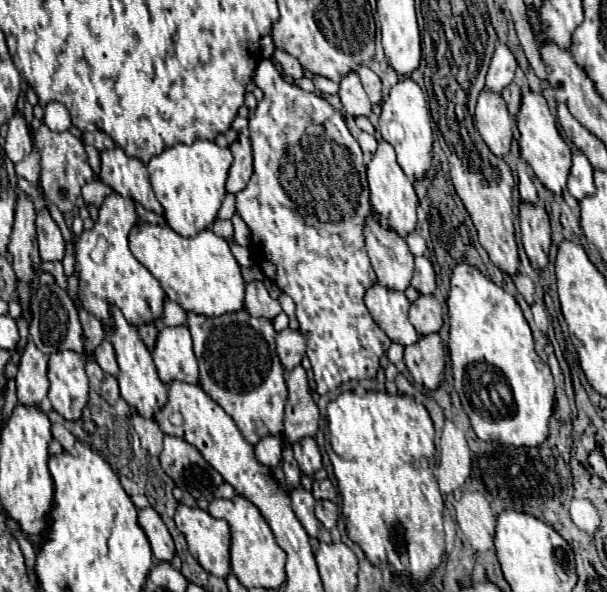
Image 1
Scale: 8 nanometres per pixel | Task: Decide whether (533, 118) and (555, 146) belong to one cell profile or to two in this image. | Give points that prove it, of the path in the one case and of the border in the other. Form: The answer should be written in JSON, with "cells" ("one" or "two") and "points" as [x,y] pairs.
{"cells":"one","points":[[541,132]]}

